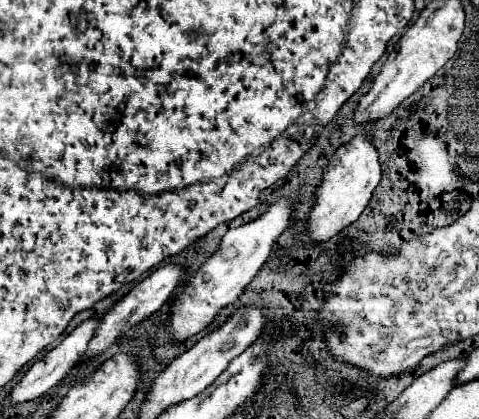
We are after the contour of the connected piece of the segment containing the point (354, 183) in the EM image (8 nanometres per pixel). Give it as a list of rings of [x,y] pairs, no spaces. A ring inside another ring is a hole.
[[[357,134],[351,142],[337,148],[331,156],[327,172],[323,174],[323,184],[317,188],[317,202],[309,212],[305,234],[301,236],[303,244],[325,242],[335,236],[339,230],[355,222],[361,212],[367,208],[373,190],[381,182],[381,164],[379,152],[373,144],[373,134]]]

